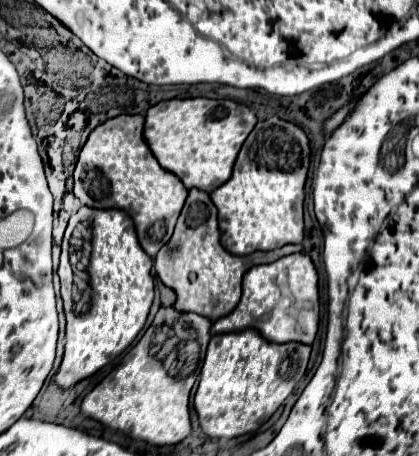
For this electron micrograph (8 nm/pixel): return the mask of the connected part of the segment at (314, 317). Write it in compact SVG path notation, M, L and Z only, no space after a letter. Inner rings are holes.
M290 254L272 264L254 266L244 274L240 304L234 308L234 312L212 324L212 334L254 328L270 342L312 344L318 332L318 314L318 272L308 254Z

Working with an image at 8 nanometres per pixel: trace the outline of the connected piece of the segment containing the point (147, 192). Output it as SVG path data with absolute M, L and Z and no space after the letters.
M120 114L96 126L88 136L74 170L74 194L90 208L120 208L128 212L136 224L142 248L156 256L174 232L188 190L174 172L162 170L154 158L144 140L144 116Z

